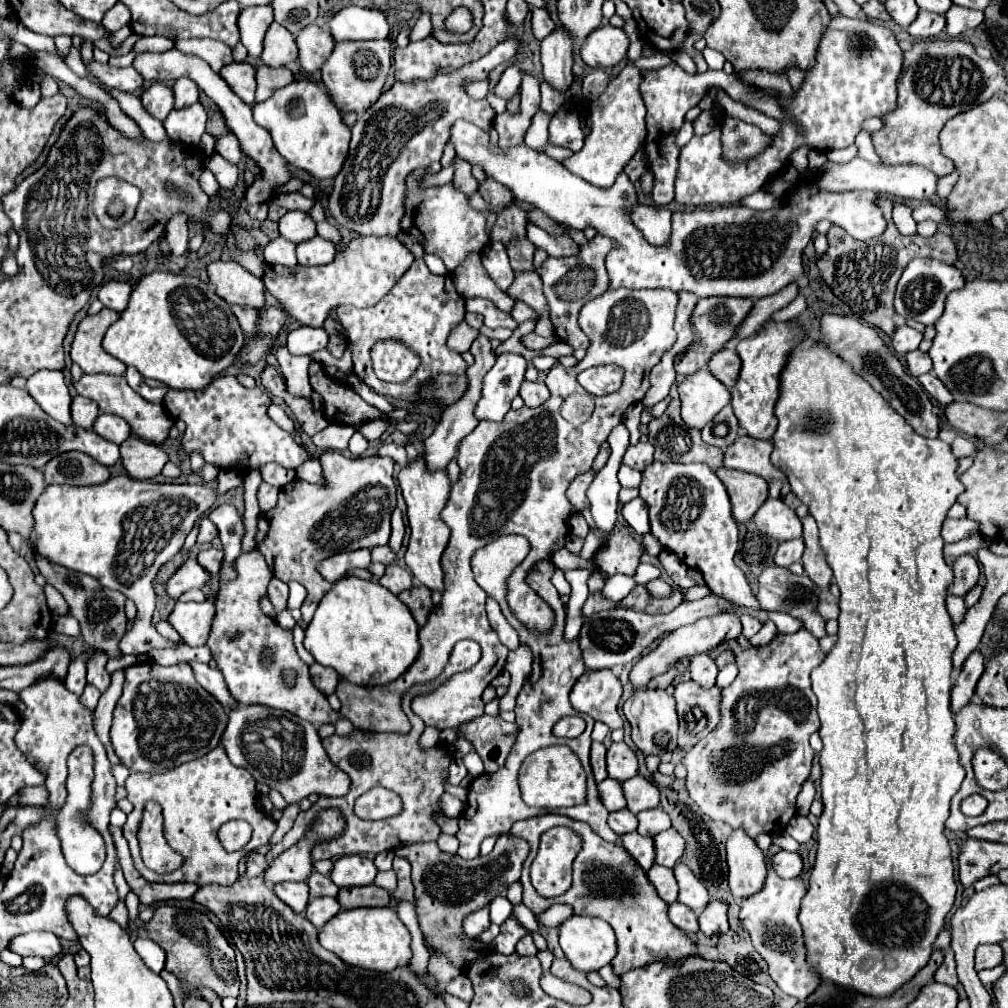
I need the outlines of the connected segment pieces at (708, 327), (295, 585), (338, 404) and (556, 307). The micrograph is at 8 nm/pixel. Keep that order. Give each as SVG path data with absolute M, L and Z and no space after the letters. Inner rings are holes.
M711 296L711 298L701 298L695 306L691 324L693 330L697 334L697 342L693 342L693 346L689 346L689 350L681 356L677 356L675 362L675 370L679 376L689 376L701 368L707 366L709 358L719 350L725 348L725 342L729 342L729 338L733 338L733 330L737 330L737 326L741 324L741 318L745 318L745 314L749 314L753 306L751 298L725 298L725 296Z
M291 582L289 584L289 602L287 602L287 608L301 608L305 596L307 596L307 590L299 582Z
M313 362L309 376L313 390L323 398L323 414L329 424L357 426L385 416L375 406L369 406L348 384L329 378L319 362Z
M595 236L589 242L581 246L581 250L575 256L565 256L565 258L547 258L545 264L539 268L539 274L543 278L543 294L547 298L547 306L551 312L551 320L555 324L555 334L561 342L571 344L573 348L589 348L591 340L583 334L583 330L577 324L579 310L589 302L601 296L609 288L609 276L605 268L605 256L617 248L617 242L609 236ZM587 270L593 270L595 276L593 280L587 280Z

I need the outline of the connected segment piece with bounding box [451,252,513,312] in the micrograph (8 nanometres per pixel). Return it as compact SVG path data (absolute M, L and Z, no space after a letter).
M473 252L467 256L467 262L461 262L453 274L453 284L457 288L457 292L463 298L471 298L471 296L481 296L481 298L489 298L493 300L501 310L511 310L513 300L507 294L501 294L501 290L497 290L489 278L485 278L485 270L481 270L481 258L479 252Z

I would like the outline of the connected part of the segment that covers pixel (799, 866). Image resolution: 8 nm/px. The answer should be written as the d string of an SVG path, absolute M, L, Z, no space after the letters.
M781 850L773 860L773 868L781 878L797 878L803 872L803 860L797 852Z

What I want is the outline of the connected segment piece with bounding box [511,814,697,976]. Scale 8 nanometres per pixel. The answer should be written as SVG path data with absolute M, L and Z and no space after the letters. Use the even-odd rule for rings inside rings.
M543 814L543 816L515 822L511 832L517 834L519 838L525 838L531 844L531 852L529 852L527 860L523 862L523 872L521 872L523 904L529 906L535 914L547 910L553 904L569 904L573 908L573 912L579 916L597 916L597 918L605 920L617 934L619 952L611 962L613 972L617 976L623 976L625 972L629 972L633 968L641 968L651 962L659 962L659 960L679 962L689 956L697 956L695 940L691 940L683 930L679 930L675 924L671 924L671 920L667 918L669 906L659 898L659 894L653 888L653 884L649 882L645 870L631 858L631 854L621 844L611 844L611 842L603 840L601 836L597 836L591 830L591 826L587 826L587 822L579 822L579 820L567 818L567 816L559 816L559 814ZM553 826L569 826L569 828L577 830L577 834L581 834L581 838L583 838L583 850L577 854L575 864L573 864L571 888L561 896L543 898L535 892L535 888L529 882L529 866L531 866L531 860L539 846L541 834ZM601 866L607 868L609 874L591 874L591 872L597 872Z

